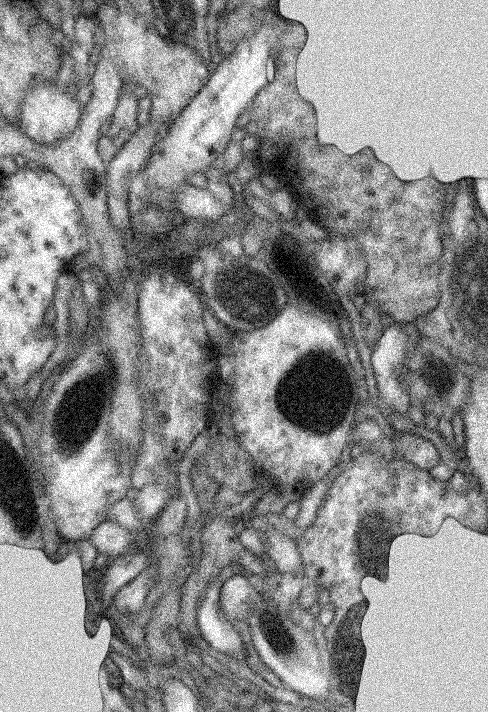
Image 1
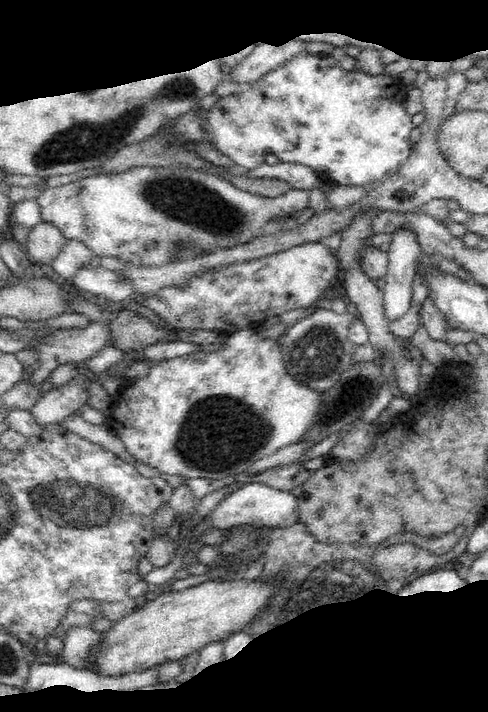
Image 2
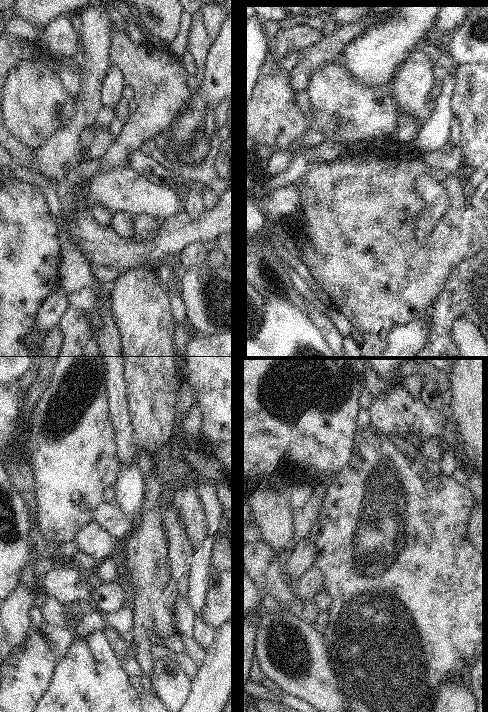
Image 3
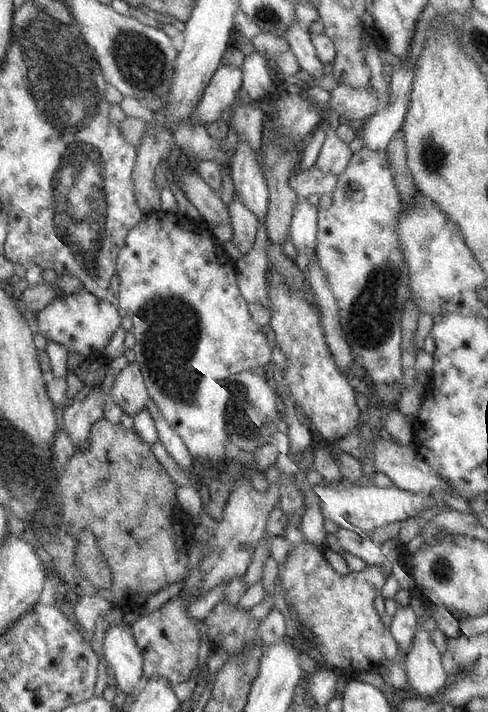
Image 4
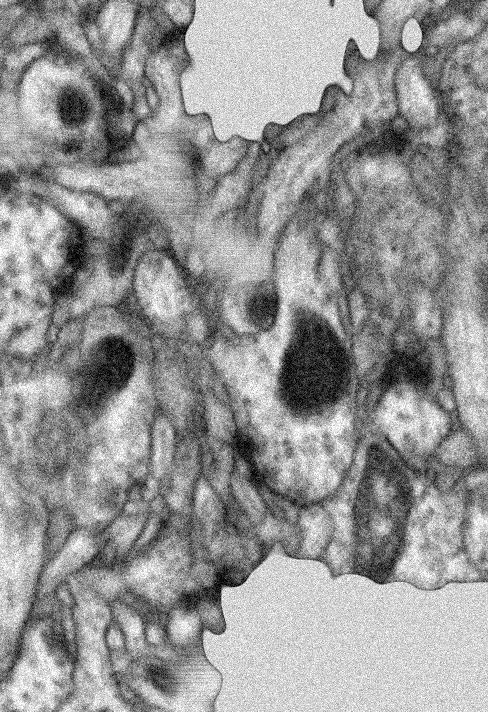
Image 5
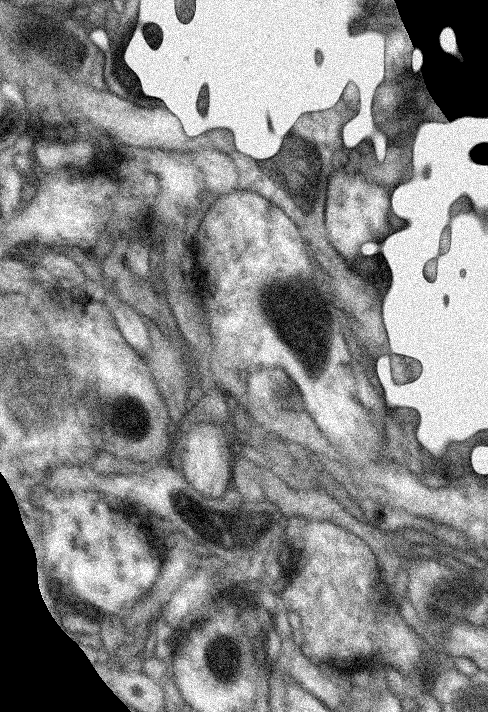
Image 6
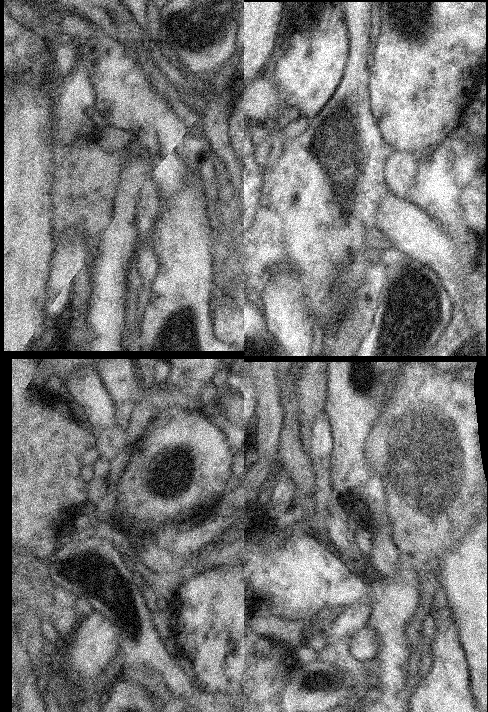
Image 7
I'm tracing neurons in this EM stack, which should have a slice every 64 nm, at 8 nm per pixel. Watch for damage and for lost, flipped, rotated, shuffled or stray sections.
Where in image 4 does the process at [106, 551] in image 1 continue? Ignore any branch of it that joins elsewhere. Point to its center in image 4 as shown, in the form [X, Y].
[334, 153]

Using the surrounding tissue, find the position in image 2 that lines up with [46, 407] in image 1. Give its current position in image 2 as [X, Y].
[182, 162]

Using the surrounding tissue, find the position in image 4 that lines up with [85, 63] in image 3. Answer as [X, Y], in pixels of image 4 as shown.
[434, 630]

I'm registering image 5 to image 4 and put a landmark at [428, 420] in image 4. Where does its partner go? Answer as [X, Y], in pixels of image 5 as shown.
[65, 259]

